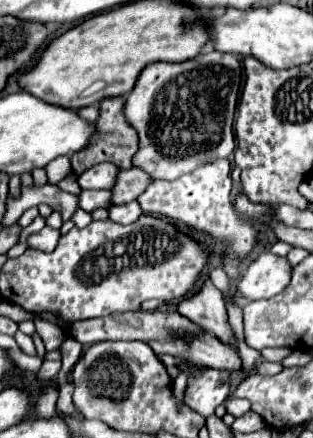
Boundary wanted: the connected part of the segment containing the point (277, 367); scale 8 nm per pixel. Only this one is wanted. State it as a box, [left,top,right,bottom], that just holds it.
[255,360,285,376]

